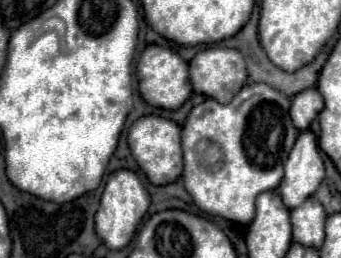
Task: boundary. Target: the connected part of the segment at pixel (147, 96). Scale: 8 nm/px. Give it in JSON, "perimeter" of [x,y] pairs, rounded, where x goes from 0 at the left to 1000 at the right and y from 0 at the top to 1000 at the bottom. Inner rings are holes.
{"perimeter":[[[434,174],[399,252],[399,298],[405,298],[405,345],[428,399],[475,422],[528,422],[540,391],[557,376],[563,337],[551,306],[551,244],[510,198],[481,190],[469,174]]]}

